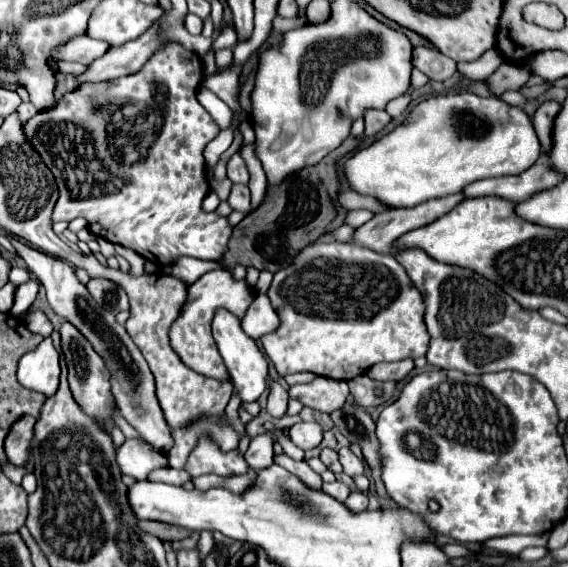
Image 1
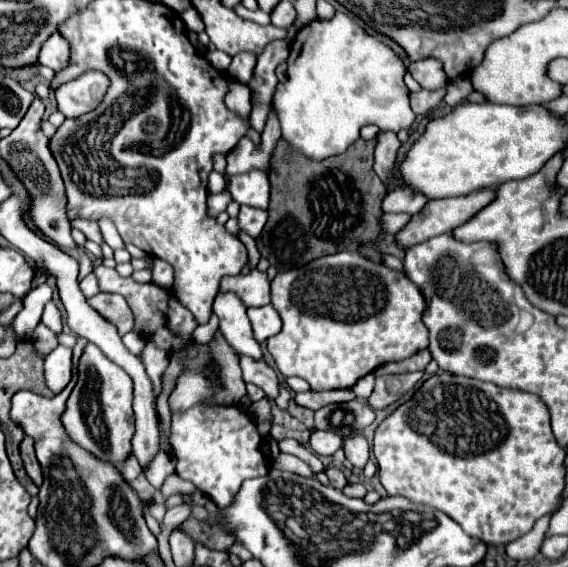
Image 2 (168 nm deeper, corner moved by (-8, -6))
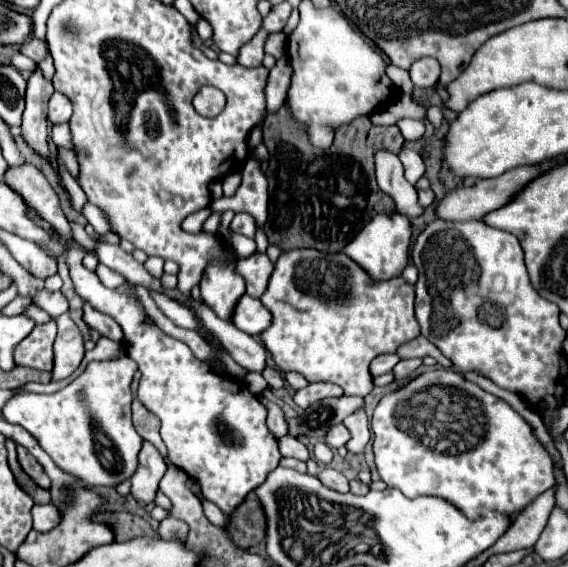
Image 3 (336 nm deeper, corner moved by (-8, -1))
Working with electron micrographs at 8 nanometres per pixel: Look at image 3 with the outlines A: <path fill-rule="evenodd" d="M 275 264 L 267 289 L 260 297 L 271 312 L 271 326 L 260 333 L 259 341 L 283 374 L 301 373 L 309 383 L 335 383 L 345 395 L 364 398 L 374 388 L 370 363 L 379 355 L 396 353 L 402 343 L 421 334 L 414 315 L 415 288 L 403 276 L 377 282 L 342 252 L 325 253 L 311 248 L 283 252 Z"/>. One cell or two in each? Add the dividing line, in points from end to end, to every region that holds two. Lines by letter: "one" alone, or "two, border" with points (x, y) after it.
A: one

